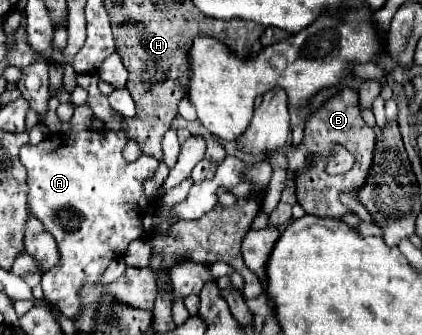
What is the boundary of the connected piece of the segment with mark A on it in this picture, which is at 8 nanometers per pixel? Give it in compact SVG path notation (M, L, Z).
M85 129L85 131L73 133L73 135L53 133L47 139L43 139L39 145L29 145L29 143L23 145L21 153L19 153L21 163L27 169L29 211L55 237L57 249L61 255L59 263L53 269L43 273L41 285L43 285L45 301L55 303L67 319L77 319L81 315L79 293L81 293L83 285L87 285L87 283L99 285L101 275L105 273L107 265L115 257L121 257L131 241L149 237L163 223L163 219L155 211L155 205L149 203L149 199L143 191L143 183L147 179L151 179L157 169L157 159L141 155L137 161L127 161L123 157L125 143L127 143L125 133L115 133L109 129L103 129L103 131Z

